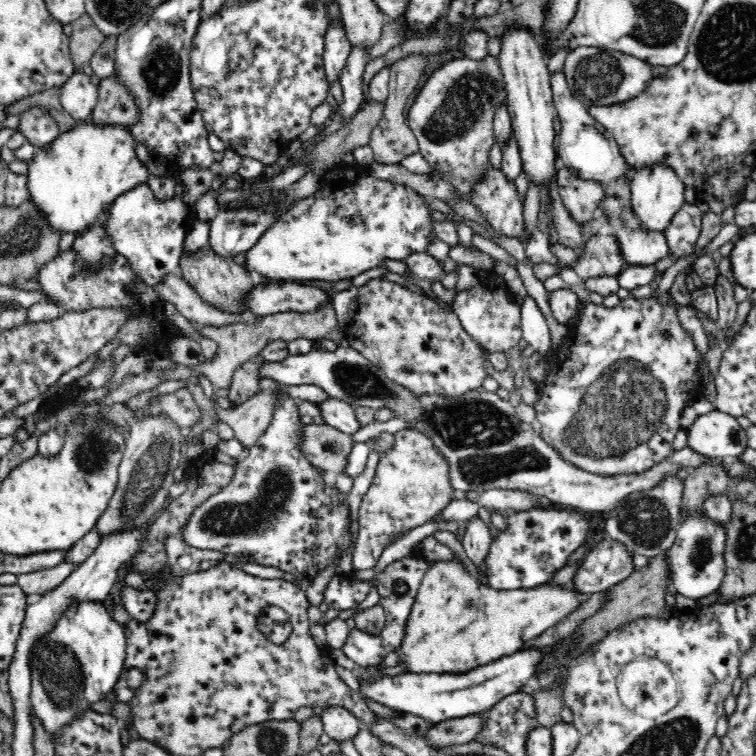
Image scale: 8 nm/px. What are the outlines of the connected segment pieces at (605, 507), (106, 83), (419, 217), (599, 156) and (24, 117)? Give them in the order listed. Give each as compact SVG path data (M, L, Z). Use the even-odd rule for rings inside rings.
M349 344L340 345L332 352L312 348L306 354L288 355L280 362L265 362L259 372L261 376L270 376L288 386L318 386L329 397L343 400L352 407L389 408L394 418L409 422L410 430L430 439L434 451L448 463L447 477L453 490L475 490L477 493L492 489L523 490L567 507L610 512L628 493L654 486L666 473L676 474L678 467L688 467L690 472L708 458L685 447L642 474L592 474L558 457L547 441L534 431L531 423L524 422L515 407L494 391L480 386L458 396L416 395L390 380L381 368Z
M118 73L101 78L97 86L98 100L91 114L92 122L116 123L126 127L140 122L136 97L130 93Z
M337 165L335 169L324 171L320 186L312 196L298 201L266 230L258 243L246 252L243 267L250 275L254 272L268 280L336 282L381 267L385 258L402 261L412 252L426 252L436 235L431 226L434 220L429 217L431 211L424 206L423 197L408 186L372 178L358 165Z
M564 69L550 73L550 84L556 118L560 124L558 132L560 164L566 166L575 176L584 180L610 181L610 184L621 175L632 175L632 168L628 166L619 153L612 135L608 134L607 130L596 122L596 119L588 112L588 107L572 95Z
M40 104L30 106L19 114L17 130L35 148L46 146L61 131L48 110Z

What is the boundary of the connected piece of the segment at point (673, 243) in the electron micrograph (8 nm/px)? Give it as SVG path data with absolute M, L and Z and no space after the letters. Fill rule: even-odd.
M684 204L672 216L663 234L668 243L668 255L676 261L695 252L701 234L703 215L693 204Z

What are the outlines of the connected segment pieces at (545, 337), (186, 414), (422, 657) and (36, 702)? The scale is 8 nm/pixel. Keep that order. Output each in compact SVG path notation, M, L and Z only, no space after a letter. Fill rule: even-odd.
M527 294L523 299L521 304L523 338L525 342L533 346L534 350L539 350L545 359L550 352L553 352L546 316L532 296Z
M187 386L178 388L174 392L161 394L156 403L161 408L161 412L176 419L183 428L194 426L196 418L201 414Z
M458 557L436 559L426 569L420 588L416 594L402 647L404 656L400 662L406 662L409 672L415 674L444 674L444 672L468 672L472 668L484 666L504 656L511 656L522 648L529 638L542 634L544 630L562 622L568 614L576 612L582 604L582 592L574 585L560 585L548 581L532 588L500 590L484 584L478 585L466 571Z
M72 599L58 618L53 629L36 638L30 658L31 705L52 738L74 716L86 712L88 702L112 692L126 658L123 626L114 620L107 604Z

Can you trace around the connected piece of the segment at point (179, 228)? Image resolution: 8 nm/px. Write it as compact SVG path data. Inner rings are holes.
M147 183L140 184L120 194L102 214L106 220L102 220L101 226L106 237L112 241L114 251L130 261L136 276L146 284L152 286L164 275L179 272L179 258L189 229L198 218L194 206L186 204L181 196L160 200Z

